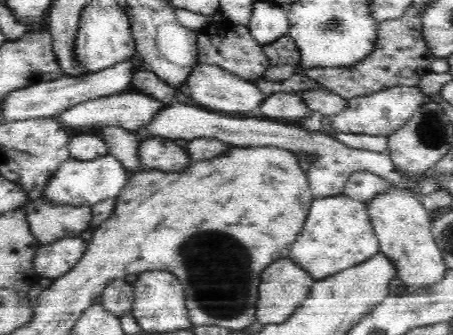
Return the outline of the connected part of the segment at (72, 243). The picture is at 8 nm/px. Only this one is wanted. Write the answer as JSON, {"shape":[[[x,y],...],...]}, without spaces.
{"shape":[[[71,237],[41,244],[33,258],[33,268],[37,277],[56,279],[82,259],[88,242],[81,237]]]}

